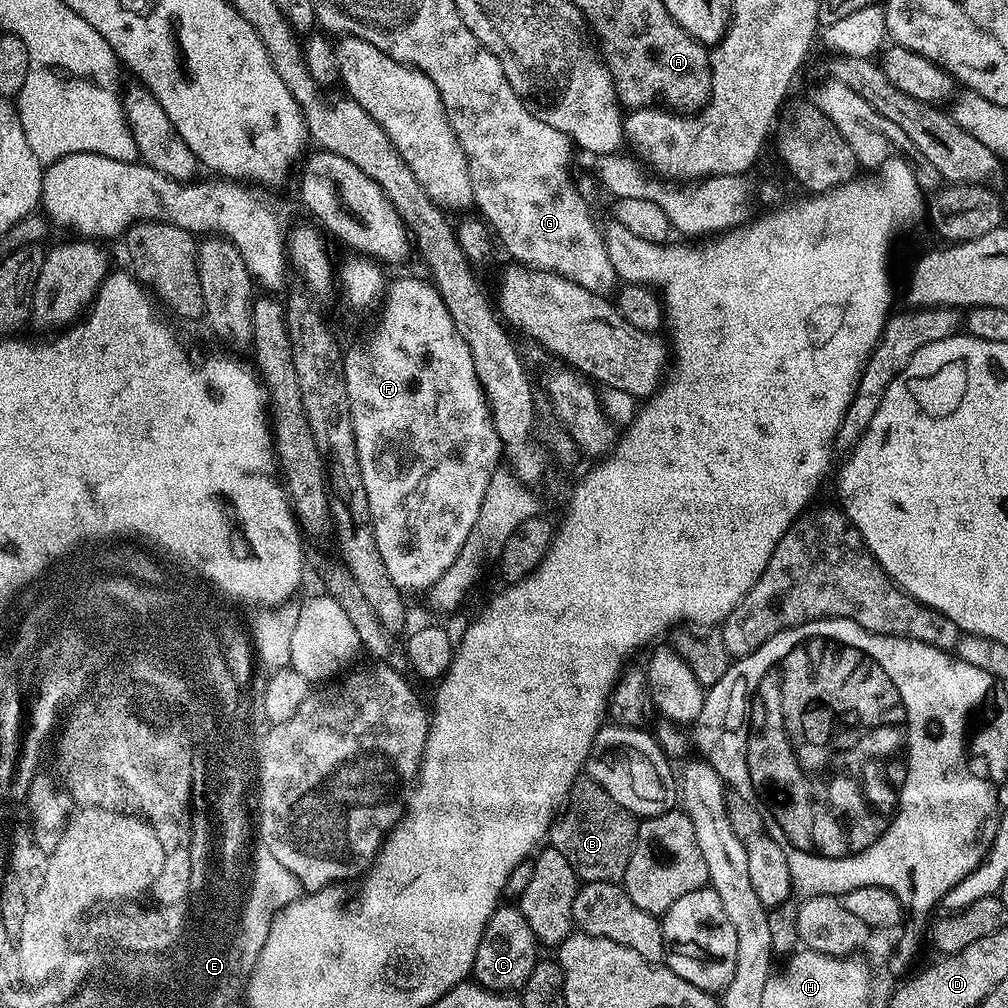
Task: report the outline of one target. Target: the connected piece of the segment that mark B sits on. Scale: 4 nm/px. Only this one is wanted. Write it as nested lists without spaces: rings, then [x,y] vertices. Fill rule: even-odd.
[[[581,778],[572,783],[562,814],[552,822],[550,844],[566,858],[566,862],[570,862],[581,881],[620,882],[630,862],[637,827],[637,817],[618,806],[618,802],[614,802],[598,782]]]

